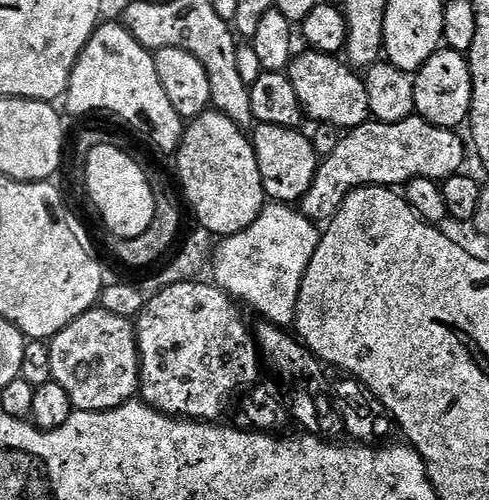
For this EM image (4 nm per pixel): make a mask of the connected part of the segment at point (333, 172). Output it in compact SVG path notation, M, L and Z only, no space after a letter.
M411 115L398 123L381 123L371 119L346 132L344 137L345 139L334 147L333 155L324 158L325 168L317 187L313 187L301 203L302 213L317 223L332 220L348 197L362 188L371 185L401 187L416 178L431 179L439 183L456 176L465 161L465 147L457 133L439 125L429 124L419 115Z

